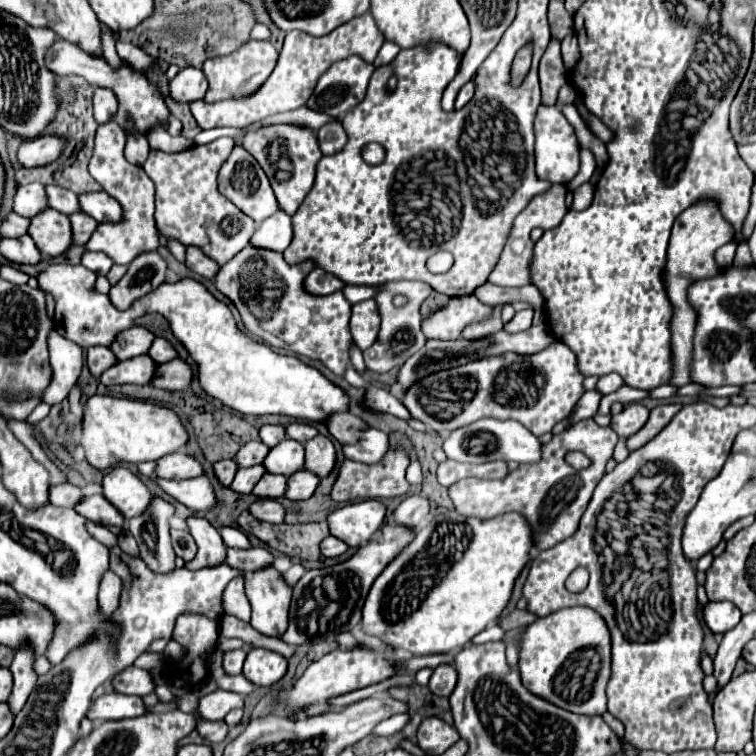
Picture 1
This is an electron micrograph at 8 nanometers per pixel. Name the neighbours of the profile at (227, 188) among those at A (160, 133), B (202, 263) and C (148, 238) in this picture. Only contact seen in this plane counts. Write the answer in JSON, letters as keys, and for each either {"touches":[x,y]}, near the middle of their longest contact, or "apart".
{"A":"apart","B":"apart","C":"apart"}

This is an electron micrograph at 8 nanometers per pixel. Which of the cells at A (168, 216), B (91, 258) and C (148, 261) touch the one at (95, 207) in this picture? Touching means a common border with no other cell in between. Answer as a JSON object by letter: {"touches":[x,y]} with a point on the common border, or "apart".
{"A":"apart","B":"apart","C":"apart"}

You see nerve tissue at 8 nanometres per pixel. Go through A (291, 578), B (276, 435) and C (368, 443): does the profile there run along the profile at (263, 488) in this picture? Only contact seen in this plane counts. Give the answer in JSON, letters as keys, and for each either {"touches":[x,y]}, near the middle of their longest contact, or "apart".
{"A":"apart","B":"apart","C":"apart"}

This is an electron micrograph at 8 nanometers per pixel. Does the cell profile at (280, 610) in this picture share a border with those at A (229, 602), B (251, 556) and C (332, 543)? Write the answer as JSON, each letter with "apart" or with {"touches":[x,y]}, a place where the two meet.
{"A":{"touches":[247,599]},"B":{"touches":[258,570]},"C":"apart"}

